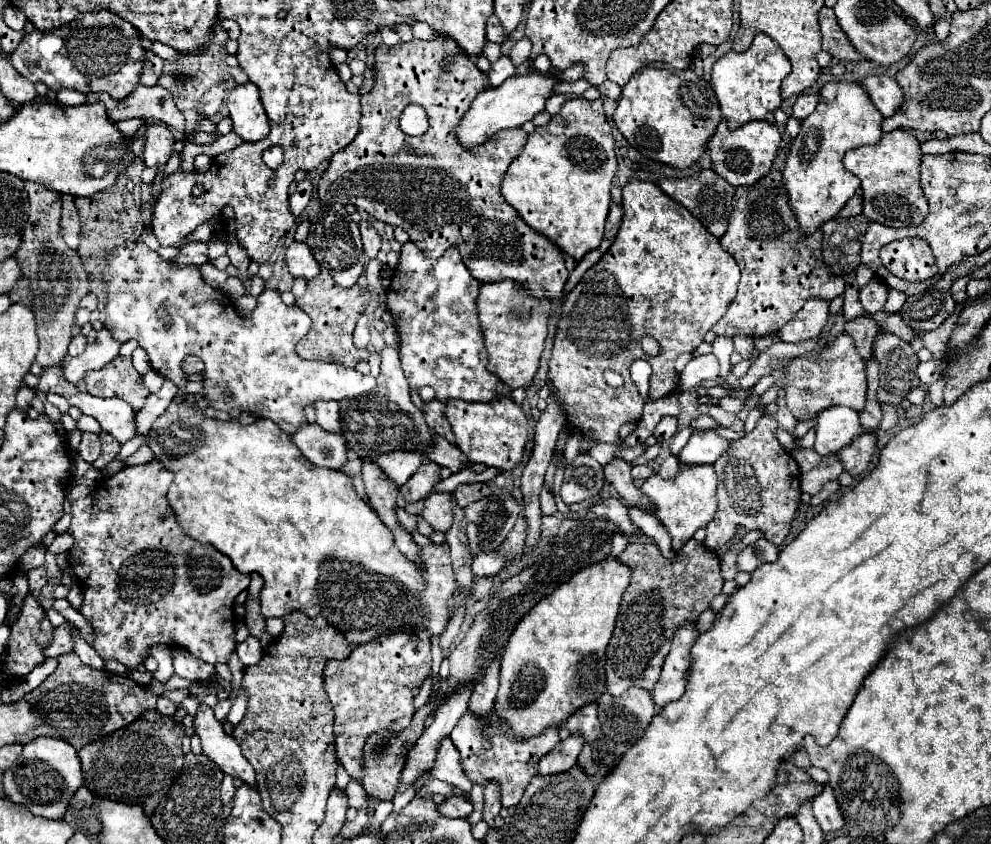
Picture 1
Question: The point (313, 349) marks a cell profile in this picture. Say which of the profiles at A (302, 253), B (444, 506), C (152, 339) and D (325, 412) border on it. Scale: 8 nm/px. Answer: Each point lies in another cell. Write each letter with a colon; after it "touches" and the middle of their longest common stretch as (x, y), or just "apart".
A: touches (315, 277)
B: apart
C: touches (305, 335)
D: apart

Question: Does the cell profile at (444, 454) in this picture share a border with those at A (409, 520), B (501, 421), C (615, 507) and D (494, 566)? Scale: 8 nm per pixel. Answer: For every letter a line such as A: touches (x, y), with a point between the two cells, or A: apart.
A: apart
B: touches (463, 453)
C: apart
D: apart

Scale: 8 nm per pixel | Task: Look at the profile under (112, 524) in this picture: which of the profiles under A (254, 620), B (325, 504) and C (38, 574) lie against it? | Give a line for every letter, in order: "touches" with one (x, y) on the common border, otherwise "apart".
A: touches (250, 581)
B: touches (186, 532)
C: apart

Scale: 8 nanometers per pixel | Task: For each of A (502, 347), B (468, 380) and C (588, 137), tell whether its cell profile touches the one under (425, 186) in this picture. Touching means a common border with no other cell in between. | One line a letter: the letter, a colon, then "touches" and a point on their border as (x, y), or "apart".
A: touches (522, 285)
B: touches (443, 253)
C: touches (521, 216)

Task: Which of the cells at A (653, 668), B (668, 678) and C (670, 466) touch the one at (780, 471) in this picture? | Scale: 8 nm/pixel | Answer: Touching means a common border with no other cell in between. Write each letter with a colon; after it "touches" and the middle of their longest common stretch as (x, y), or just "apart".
A: touches (707, 547)
B: apart
C: apart

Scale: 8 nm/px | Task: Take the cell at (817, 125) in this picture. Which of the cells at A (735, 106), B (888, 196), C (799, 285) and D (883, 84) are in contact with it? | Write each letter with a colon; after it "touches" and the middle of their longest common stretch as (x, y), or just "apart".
A: apart
B: touches (853, 149)
C: touches (788, 192)
D: touches (871, 99)

